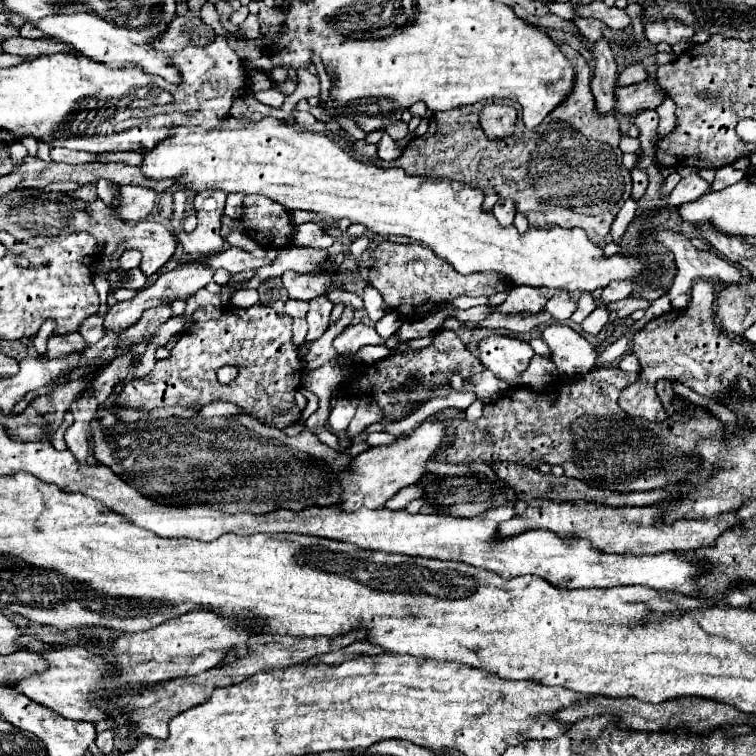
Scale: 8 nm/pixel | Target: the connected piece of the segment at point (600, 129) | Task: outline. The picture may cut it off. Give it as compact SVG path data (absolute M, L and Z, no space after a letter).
M567 44L559 48L575 66L575 88L567 100L557 106L541 126L537 126L537 134L533 132L533 138L531 130L519 122L513 138L491 142L477 120L485 102L477 102L473 106L461 106L433 116L431 120L437 126L435 134L413 138L399 160L387 162L378 158L376 166L396 167L407 174L465 182L485 192L485 208L493 208L499 198L511 196L517 200L519 212L529 218L529 226L579 226L595 244L603 242L619 212L619 204L631 196L631 174L621 164L621 130L617 118L613 114L601 118L595 112L589 88L591 68L587 60Z

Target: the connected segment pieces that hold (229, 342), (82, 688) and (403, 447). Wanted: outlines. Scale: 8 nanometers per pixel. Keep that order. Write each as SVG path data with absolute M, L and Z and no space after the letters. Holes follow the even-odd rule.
M255 304L251 308L235 308L235 312L225 313L217 321L191 322L187 328L189 330L181 334L179 342L171 350L171 358L157 360L155 370L147 378L133 378L123 386L119 394L123 408L153 410L159 406L205 406L217 400L225 400L249 410L261 422L281 430L289 426L291 416L301 416L301 410L293 410L293 396L301 384L301 358L297 346L291 342L291 316L277 314L265 304ZM223 364L235 364L241 368L241 374L231 384L219 384L217 380L217 370Z
M61 646L57 650L49 650L41 654L49 666L41 674L33 674L21 682L13 682L17 692L25 694L27 698L33 698L33 702L43 704L57 714L71 718L71 720L85 720L85 722L99 722L105 720L105 714L93 704L93 686L99 686L101 680L105 680L105 662L101 656L91 654L83 646Z
M427 418L421 422L411 434L399 436L395 442L385 446L371 446L367 454L359 454L353 458L353 464L347 472L339 474L339 482L343 486L343 504L337 504L339 510L359 510L359 508L381 508L389 498L393 498L401 488L419 482L427 468L425 464L433 458L433 454L441 448L447 436L447 422L437 418ZM367 458L367 462L363 462Z

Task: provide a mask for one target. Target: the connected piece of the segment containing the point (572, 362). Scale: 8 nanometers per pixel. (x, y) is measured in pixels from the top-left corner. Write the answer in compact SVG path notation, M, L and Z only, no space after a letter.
M547 326L543 330L543 340L551 348L553 362L557 364L561 376L583 378L595 368L597 352L595 348L569 326Z

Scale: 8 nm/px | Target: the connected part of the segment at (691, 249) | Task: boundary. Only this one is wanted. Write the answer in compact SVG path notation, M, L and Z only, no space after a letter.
M657 230L657 232L653 232L653 238L655 238L657 242L661 242L667 250L671 250L671 252L675 254L675 260L677 260L679 272L677 272L677 276L675 276L673 288L669 290L669 300L672 307L676 310L687 308L689 304L689 284L691 284L693 280L699 280L699 278L703 278L703 280L723 280L725 284L745 284L745 282L751 282L751 280L753 280L753 278L749 278L749 276L743 276L731 262L719 258L715 252L703 252L703 250L695 248L695 246L689 242L689 238L685 238L685 236L679 234L679 232L673 232L673 230Z

